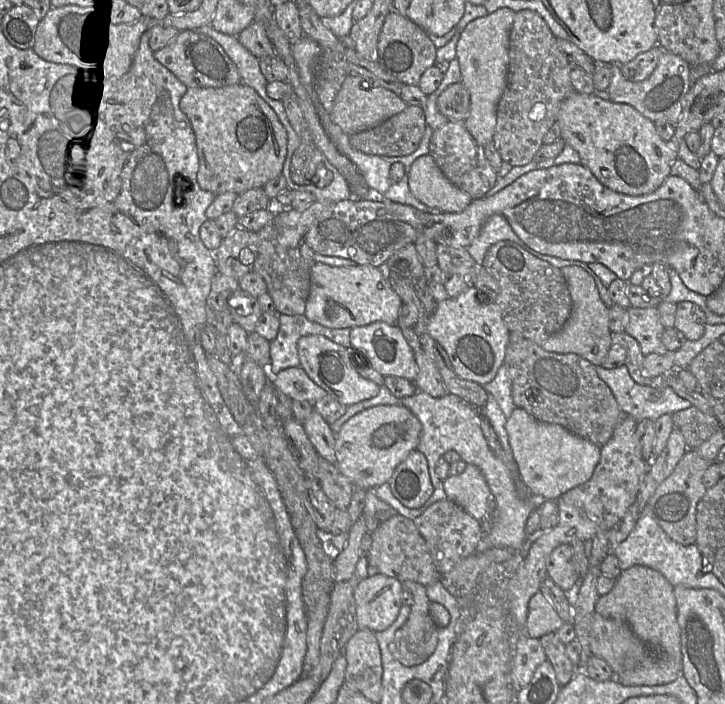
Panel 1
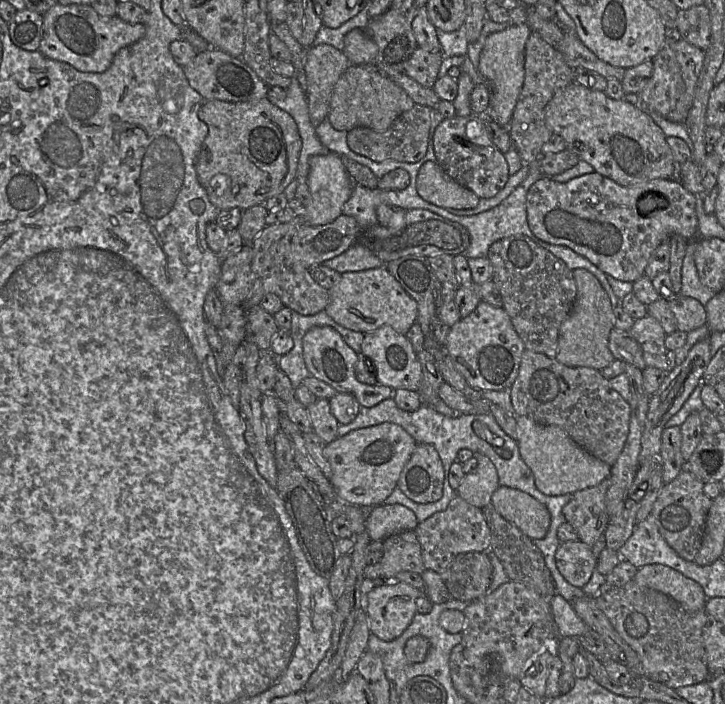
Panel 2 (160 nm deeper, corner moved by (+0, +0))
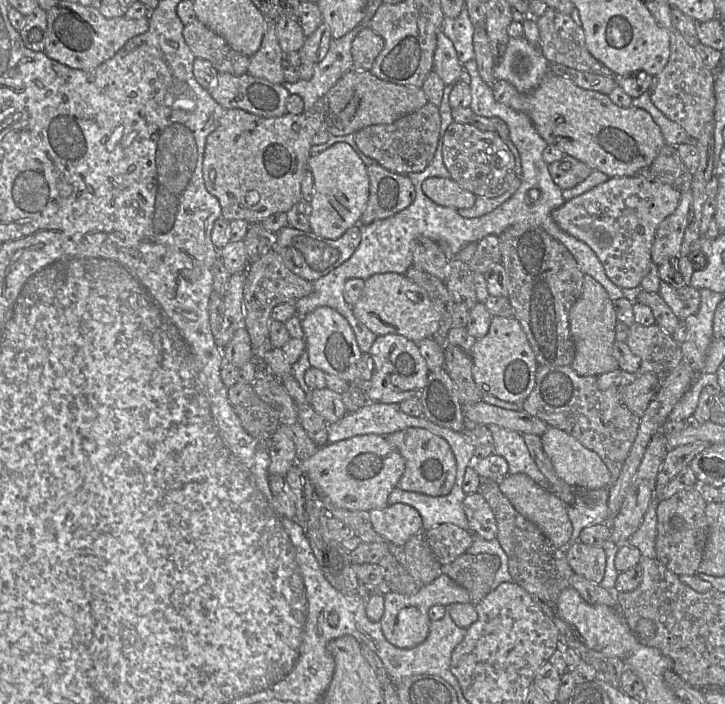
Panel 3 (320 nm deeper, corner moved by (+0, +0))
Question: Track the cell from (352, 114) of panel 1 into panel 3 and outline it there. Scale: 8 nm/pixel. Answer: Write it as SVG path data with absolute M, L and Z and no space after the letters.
M351 70L311 109L299 115L286 113L279 117L265 118L241 109L226 109L217 128L206 140L202 165L205 187L218 199L223 219L260 223L272 214L288 212L302 200L301 182L311 156L312 139L318 132L326 131L332 136L355 134L371 125L393 123L427 103L427 96L420 88L383 81L371 71Z

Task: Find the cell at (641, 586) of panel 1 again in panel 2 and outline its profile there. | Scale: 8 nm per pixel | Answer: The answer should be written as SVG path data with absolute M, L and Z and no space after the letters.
M649 564L639 568L633 580L641 586L668 595L688 613L704 609L708 600L699 583L662 564Z

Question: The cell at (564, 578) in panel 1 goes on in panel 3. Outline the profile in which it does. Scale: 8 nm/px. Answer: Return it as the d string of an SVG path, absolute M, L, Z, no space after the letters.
M577 540L570 542L565 548L565 552L567 562L575 574L581 575L596 584L601 583L604 577L607 560L607 556L603 548L586 545Z

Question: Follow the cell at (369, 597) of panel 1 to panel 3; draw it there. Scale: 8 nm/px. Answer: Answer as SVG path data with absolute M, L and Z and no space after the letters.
M442 573L431 583L420 586L413 595L406 596L392 591L385 594L384 613L379 623L389 643L398 648L410 649L420 645L427 638L431 622L428 611L432 606L469 602L471 597L468 591Z

